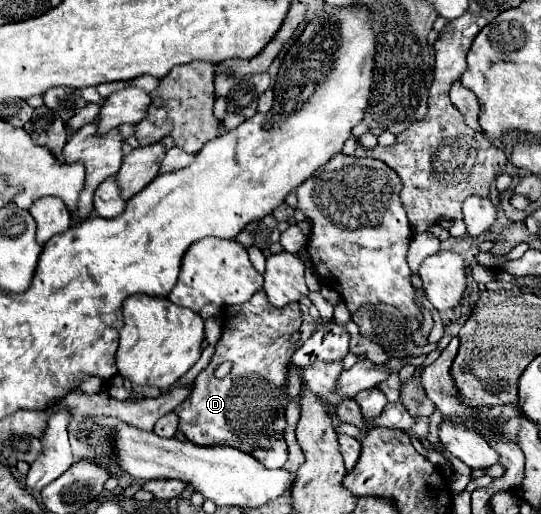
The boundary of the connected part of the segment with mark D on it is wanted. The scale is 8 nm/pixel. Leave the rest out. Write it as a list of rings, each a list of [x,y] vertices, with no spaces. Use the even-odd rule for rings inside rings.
[[[263,290],[255,292],[251,300],[247,300],[241,306],[227,306],[223,308],[223,334],[221,340],[215,346],[215,354],[211,358],[211,364],[195,378],[195,388],[189,394],[185,402],[181,402],[175,408],[175,414],[179,416],[179,430],[187,436],[187,440],[201,444],[201,446],[213,446],[213,444],[225,444],[233,446],[243,452],[253,452],[255,448],[265,448],[269,444],[271,436],[283,436],[285,432],[285,406],[287,406],[287,366],[291,362],[291,354],[297,346],[289,342],[291,334],[299,330],[303,324],[299,304],[287,304],[283,308],[273,308],[267,302],[267,296]],[[223,362],[233,362],[231,372],[219,380],[215,378],[215,368]]]

